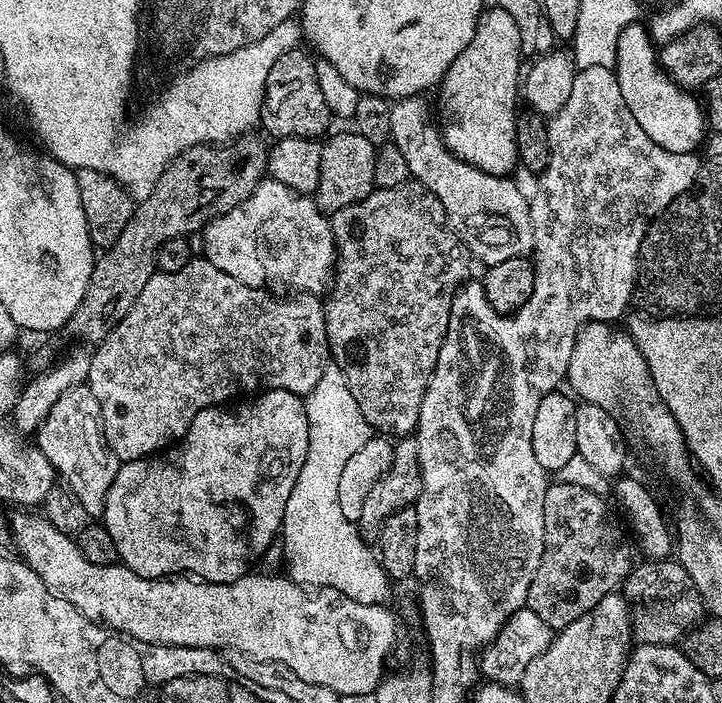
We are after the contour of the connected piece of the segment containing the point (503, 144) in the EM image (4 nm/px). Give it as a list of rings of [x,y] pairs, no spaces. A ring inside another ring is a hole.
[[[488,6],[480,13],[478,26],[474,30],[474,38],[470,38],[470,46],[466,46],[466,50],[462,50],[462,52],[458,54],[458,58],[454,58],[450,70],[446,70],[443,80],[441,80],[438,85],[438,93],[440,92],[440,116],[438,112],[438,120],[442,125],[444,146],[450,149],[452,154],[459,158],[459,160],[466,161],[470,166],[474,166],[486,174],[508,176],[512,174],[512,171],[517,171],[518,168],[518,161],[516,159],[516,117],[518,115],[518,107],[516,108],[516,100],[518,104],[518,89],[522,84],[522,64],[520,68],[520,63],[522,63],[522,57],[520,55],[518,25],[514,23],[514,18],[510,18],[510,14],[506,14],[506,10],[502,10],[498,6]]]

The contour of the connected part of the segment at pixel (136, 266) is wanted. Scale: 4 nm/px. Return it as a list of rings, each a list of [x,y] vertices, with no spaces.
[[[245,134],[222,144],[196,144],[173,158],[166,166],[165,172],[158,178],[150,196],[135,205],[130,222],[126,222],[126,230],[118,234],[118,242],[103,249],[95,257],[90,274],[90,286],[86,286],[86,294],[82,294],[78,310],[68,321],[67,331],[72,331],[80,339],[77,341],[99,346],[108,334],[115,330],[118,322],[130,310],[130,306],[134,306],[138,294],[142,294],[142,286],[146,286],[146,282],[150,282],[150,278],[158,271],[156,251],[160,249],[160,245],[175,236],[191,237],[191,232],[199,233],[204,225],[209,224],[214,218],[234,210],[238,202],[246,202],[246,198],[250,198],[250,194],[260,185],[260,181],[265,179],[268,170],[268,150],[269,145],[263,144],[256,134]]]

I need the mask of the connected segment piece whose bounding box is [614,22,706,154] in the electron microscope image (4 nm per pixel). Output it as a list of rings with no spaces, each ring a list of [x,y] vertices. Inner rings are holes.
[[[637,22],[626,26],[618,38],[616,62],[614,65],[618,90],[622,90],[622,99],[630,106],[630,114],[638,121],[638,126],[650,134],[662,150],[674,150],[674,154],[696,152],[706,140],[706,117],[701,101],[696,100],[691,91],[681,87],[661,67],[658,48],[648,29]]]

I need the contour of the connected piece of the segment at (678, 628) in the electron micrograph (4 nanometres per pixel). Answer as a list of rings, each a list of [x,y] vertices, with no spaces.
[[[675,558],[667,560],[645,559],[644,564],[637,563],[622,583],[622,595],[632,609],[632,635],[637,645],[668,644],[679,645],[684,635],[705,619],[706,609],[698,594],[698,586],[690,579],[690,574]]]

